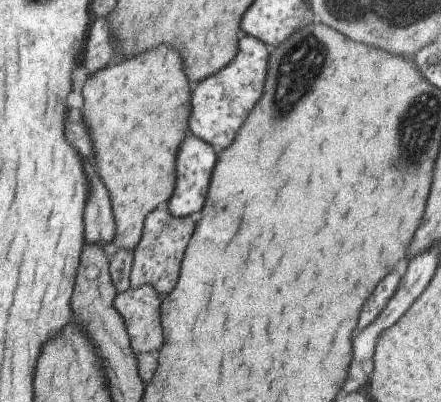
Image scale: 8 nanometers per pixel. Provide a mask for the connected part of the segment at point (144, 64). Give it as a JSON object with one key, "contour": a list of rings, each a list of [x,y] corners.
{"contour":[[[158,45],[136,57],[122,59],[92,73],[82,85],[84,105],[80,115],[92,139],[92,157],[98,165],[98,175],[110,200],[114,237],[108,243],[110,253],[121,249],[136,249],[142,237],[144,219],[154,209],[164,206],[174,189],[176,179],[174,159],[180,141],[188,131],[188,109],[192,86],[186,81],[182,57],[174,47]]]}

